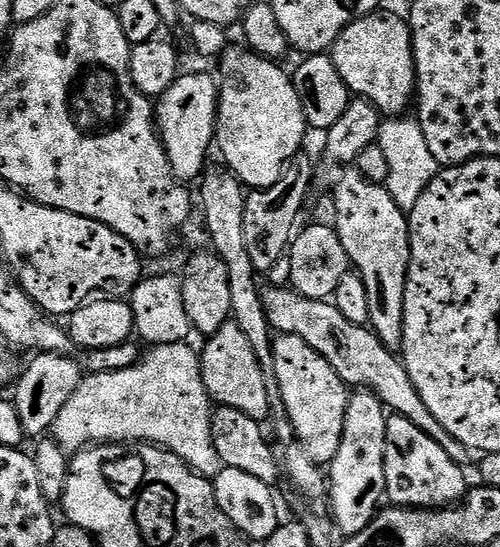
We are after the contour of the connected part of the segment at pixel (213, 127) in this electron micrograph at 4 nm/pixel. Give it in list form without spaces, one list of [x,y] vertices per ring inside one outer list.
[[[201,72],[198,76],[178,75],[177,81],[163,95],[156,97],[157,135],[165,147],[174,176],[182,182],[196,181],[206,171],[205,159],[209,156],[209,148],[211,152],[214,147],[217,135],[218,95],[218,81]]]

